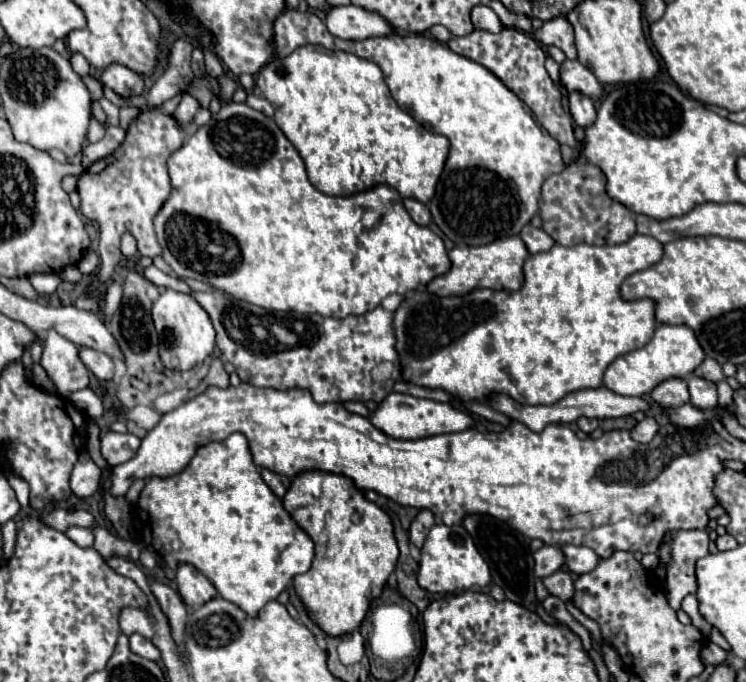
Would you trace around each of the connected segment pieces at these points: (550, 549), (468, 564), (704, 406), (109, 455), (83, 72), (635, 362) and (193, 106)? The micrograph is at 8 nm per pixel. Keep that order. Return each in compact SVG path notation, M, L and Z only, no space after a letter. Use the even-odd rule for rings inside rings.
M543 546L535 552L535 576L547 578L549 574L557 572L563 566L565 558L563 552L555 546Z
M435 524L421 548L419 586L429 592L457 592L457 590L469 590L473 586L483 588L489 582L491 582L489 566L479 554L469 532L461 524L453 524L453 526Z
M691 376L687 380L687 386L689 386L689 404L699 408L699 410L711 410L717 406L717 388L713 382L707 382L703 378L697 378L697 376Z
M109 430L101 438L101 452L103 452L103 458L111 466L117 466L117 464L123 464L129 458L133 458L139 444L141 444L141 440L133 434L117 434L117 432Z
M71 54L71 66L79 76L87 76L89 74L89 62L81 56L81 54Z
M661 324L657 326L651 342L639 350L633 350L625 356L619 356L611 366L605 370L603 386L609 390L623 394L623 396L645 396L657 384L669 378L687 378L693 370L705 360L705 352L695 336L695 332L687 326L671 326Z
M183 94L183 98L181 98L181 102L179 102L179 106L177 106L173 116L175 116L175 120L177 120L177 124L181 128L187 128L187 126L191 126L193 116L195 116L197 110L199 110L199 102L193 96Z

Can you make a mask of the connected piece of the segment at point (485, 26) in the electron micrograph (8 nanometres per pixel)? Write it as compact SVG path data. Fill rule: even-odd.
M475 6L473 12L471 12L471 20L473 20L477 30L487 30L487 32L493 32L493 34L503 30L499 16L489 6Z

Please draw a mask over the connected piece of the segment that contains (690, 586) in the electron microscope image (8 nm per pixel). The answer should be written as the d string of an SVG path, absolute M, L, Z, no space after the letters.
M675 530L667 532L665 540L671 536L673 560L667 568L667 600L671 608L681 608L681 598L697 592L695 562L709 554L709 536L701 530Z

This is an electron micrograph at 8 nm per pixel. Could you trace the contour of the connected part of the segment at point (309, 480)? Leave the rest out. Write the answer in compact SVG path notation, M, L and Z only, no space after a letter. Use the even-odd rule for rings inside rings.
M323 470L297 474L283 496L283 506L315 542L311 568L293 578L299 598L329 636L357 630L371 600L381 594L389 574L395 570L399 556L389 514L369 502L347 476Z

